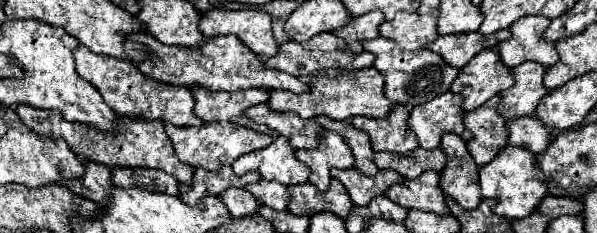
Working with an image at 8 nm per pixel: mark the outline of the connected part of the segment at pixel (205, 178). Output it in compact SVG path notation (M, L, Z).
M223 165L223 169L217 169L215 173L211 173L207 169L195 169L191 185L179 183L179 197L187 205L199 205L199 201L203 197L219 195L229 187L243 187L243 185L249 185L255 181L261 181L259 173L235 175L233 169L225 167L225 165Z

